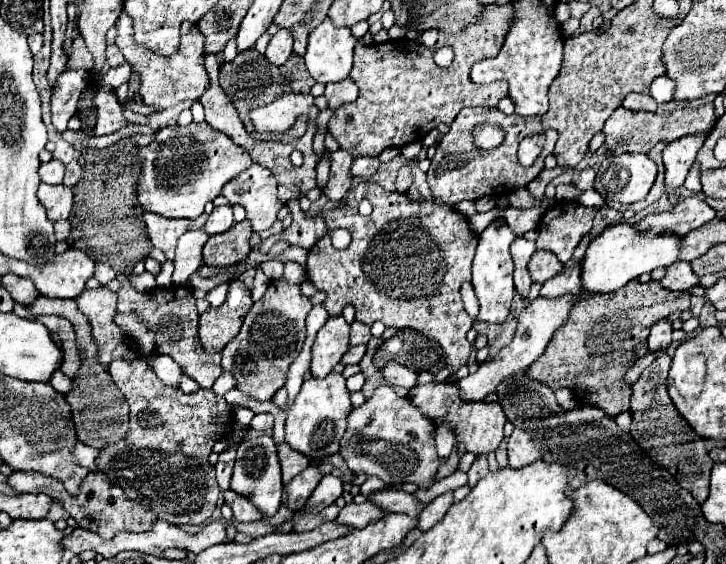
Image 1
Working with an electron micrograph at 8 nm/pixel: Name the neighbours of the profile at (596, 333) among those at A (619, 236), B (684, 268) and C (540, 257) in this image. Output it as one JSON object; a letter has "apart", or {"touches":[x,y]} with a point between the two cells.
{"A":{"touches":[615,289]},"B":{"touches":[670,289]},"C":"apart"}

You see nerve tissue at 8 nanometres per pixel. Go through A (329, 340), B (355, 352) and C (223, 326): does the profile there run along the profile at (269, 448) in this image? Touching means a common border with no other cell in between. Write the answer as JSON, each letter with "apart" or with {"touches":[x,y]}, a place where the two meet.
{"A":"apart","B":"apart","C":"apart"}

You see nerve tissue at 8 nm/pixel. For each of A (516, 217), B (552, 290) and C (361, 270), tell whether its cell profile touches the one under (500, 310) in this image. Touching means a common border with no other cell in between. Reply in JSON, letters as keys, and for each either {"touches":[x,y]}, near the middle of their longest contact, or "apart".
{"A":{"touches":[510,226]},"B":"apart","C":{"touches":[473,257]}}

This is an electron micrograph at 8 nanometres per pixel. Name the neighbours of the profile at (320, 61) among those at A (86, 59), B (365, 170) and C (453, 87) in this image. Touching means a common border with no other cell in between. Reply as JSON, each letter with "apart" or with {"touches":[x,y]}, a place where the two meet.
{"A":"apart","B":"apart","C":{"touches":[353,58]}}

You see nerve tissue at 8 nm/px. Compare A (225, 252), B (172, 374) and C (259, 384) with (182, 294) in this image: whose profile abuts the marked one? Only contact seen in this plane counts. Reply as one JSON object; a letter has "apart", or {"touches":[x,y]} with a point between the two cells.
{"A":"apart","B":{"touches":[172,359]},"C":{"touches":[221,361]}}

